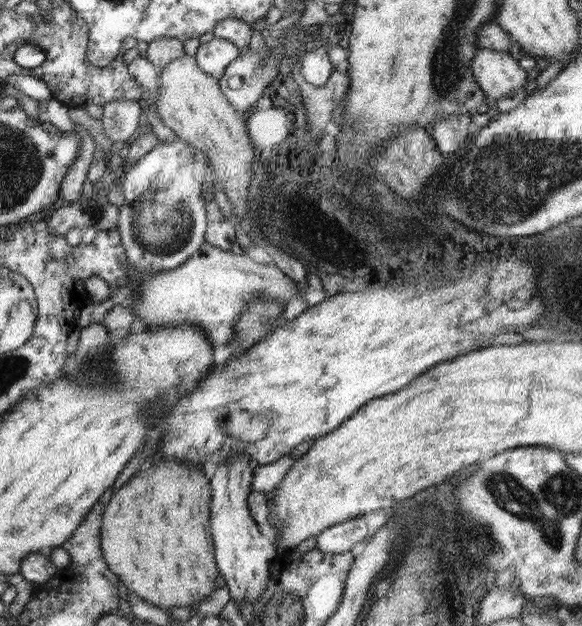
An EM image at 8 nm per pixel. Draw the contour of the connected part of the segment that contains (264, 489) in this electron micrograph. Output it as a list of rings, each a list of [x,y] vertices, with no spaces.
[[[287,455],[267,465],[258,465],[254,463],[251,490],[267,494],[270,491],[273,492],[281,483],[281,480],[292,466],[292,463],[295,464],[296,459],[298,458]]]

